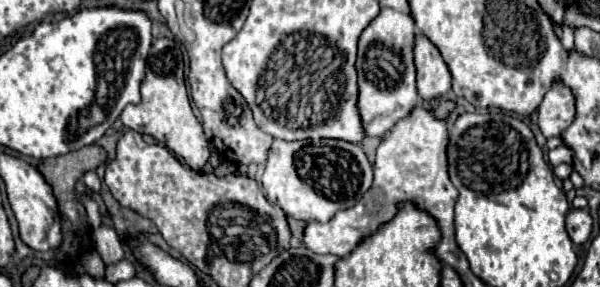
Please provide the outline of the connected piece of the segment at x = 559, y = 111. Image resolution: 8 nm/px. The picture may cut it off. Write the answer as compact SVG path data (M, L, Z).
M555 82L539 106L539 128L545 138L559 136L575 118L575 98L567 86Z

